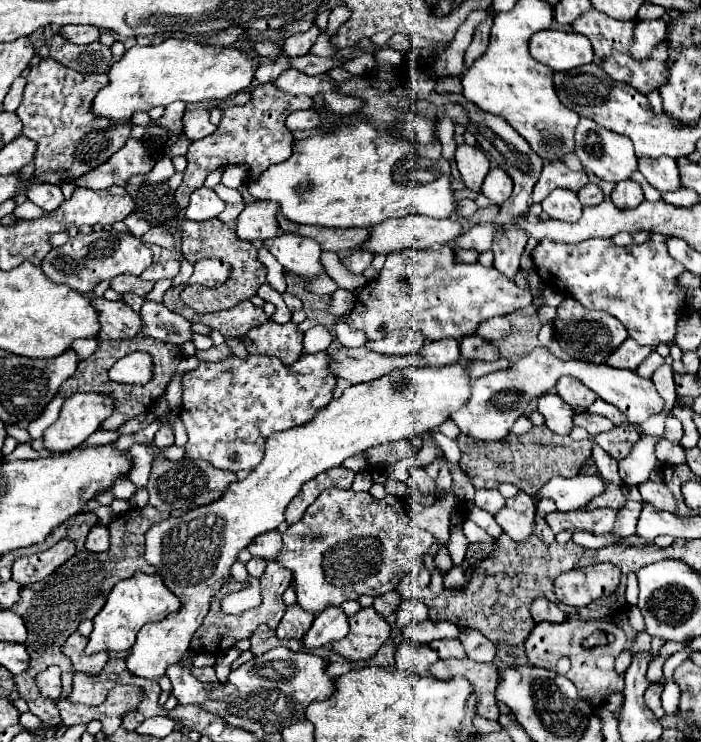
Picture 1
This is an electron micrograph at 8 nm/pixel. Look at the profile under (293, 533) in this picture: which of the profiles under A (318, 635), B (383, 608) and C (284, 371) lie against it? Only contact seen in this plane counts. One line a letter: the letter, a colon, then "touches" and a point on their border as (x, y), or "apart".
A: touches (326, 607)
B: touches (385, 593)
C: apart

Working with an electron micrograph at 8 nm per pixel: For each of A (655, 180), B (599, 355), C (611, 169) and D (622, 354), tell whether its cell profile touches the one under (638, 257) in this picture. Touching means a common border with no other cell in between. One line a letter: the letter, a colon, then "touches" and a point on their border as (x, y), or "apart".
A: apart
B: touches (602, 311)
C: apart
D: touches (638, 342)

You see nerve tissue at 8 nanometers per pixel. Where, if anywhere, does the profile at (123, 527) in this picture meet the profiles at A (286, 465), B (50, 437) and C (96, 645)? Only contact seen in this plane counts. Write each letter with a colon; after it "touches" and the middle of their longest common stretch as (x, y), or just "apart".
A: touches (145, 539)
B: apart
C: touches (119, 581)

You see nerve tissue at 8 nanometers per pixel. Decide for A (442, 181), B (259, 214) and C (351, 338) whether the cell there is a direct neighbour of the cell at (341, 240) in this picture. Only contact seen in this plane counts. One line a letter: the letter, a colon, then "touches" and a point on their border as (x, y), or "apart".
A: touches (320, 225)
B: touches (277, 221)
C: apart

